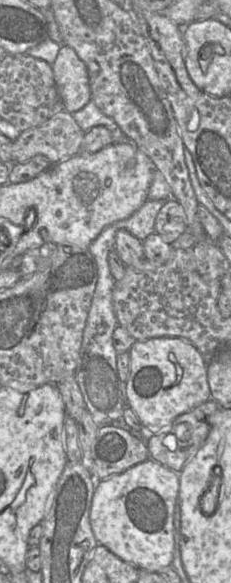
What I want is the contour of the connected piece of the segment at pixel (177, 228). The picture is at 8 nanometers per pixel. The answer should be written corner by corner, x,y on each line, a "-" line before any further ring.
170,197
158,212
155,219
155,232
167,244
172,244
186,231
186,219
181,204

